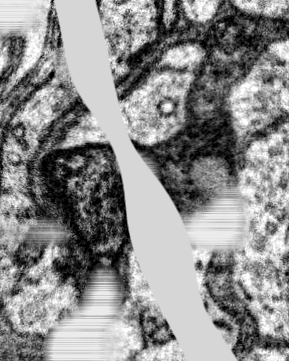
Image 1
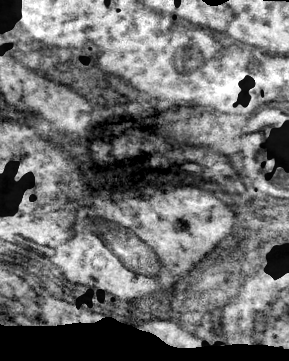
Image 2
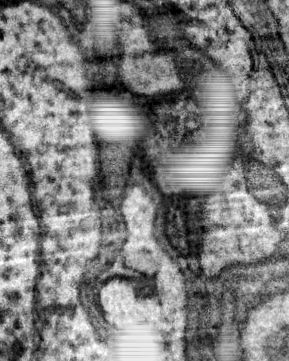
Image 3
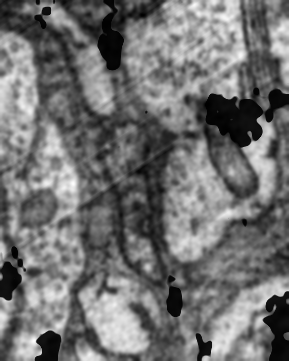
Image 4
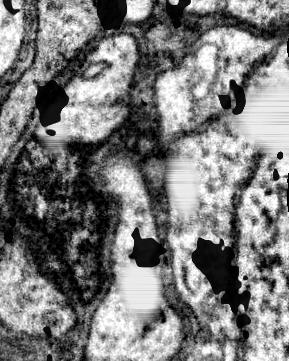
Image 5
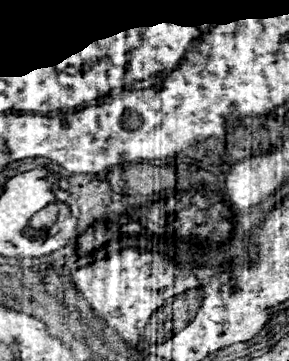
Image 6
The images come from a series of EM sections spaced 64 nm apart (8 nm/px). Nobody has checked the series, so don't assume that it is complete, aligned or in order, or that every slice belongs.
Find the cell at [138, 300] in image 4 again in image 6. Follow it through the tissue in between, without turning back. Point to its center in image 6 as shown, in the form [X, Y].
[22, 194]

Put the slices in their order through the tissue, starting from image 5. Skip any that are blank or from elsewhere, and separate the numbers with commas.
5, 1, 3, 6, 2, 4

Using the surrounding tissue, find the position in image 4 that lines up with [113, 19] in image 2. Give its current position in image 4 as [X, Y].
[14, 127]

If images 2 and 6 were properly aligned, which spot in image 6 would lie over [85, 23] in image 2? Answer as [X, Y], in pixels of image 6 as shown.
[232, 80]

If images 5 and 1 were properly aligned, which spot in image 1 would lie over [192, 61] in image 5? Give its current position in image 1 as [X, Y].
[254, 67]

